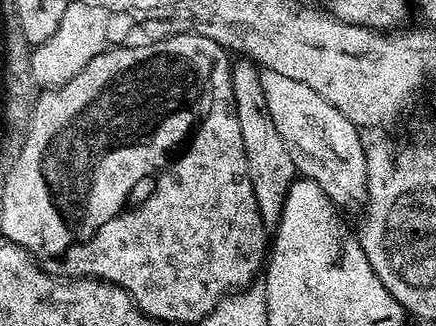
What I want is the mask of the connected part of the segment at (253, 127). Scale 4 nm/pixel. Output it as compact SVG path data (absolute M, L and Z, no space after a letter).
M246 57L239 58L230 68L232 77L232 97L236 109L236 121L240 121L240 137L244 140L244 153L248 161L248 177L260 209L260 217L267 229L277 228L288 189L296 178L292 153L284 145L284 137L272 122L272 113L268 113L268 101L264 101L262 71L257 63Z

